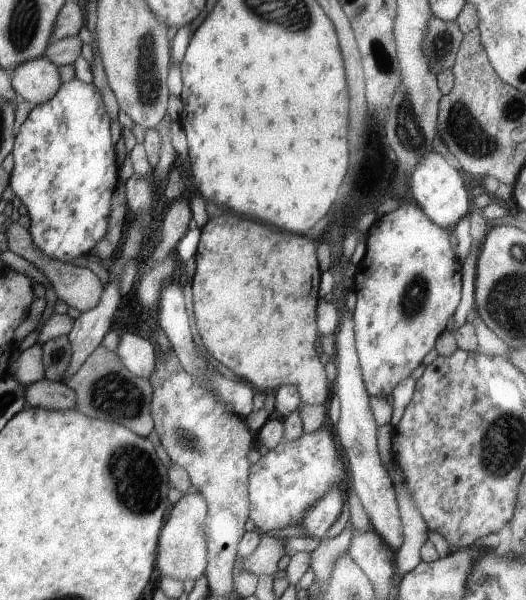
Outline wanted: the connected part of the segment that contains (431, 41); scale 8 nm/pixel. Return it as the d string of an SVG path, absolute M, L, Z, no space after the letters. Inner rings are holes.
M436 17L427 20L419 45L432 74L436 76L441 70L451 70L462 35L455 21L443 21Z

